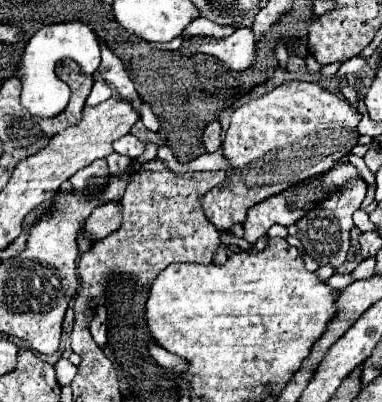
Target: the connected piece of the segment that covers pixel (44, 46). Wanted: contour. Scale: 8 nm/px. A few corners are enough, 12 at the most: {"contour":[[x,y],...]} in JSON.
{"contour":[[82,22],[38,30],[22,56],[22,106],[58,116],[70,88],[54,66],[100,66],[100,44]]}

